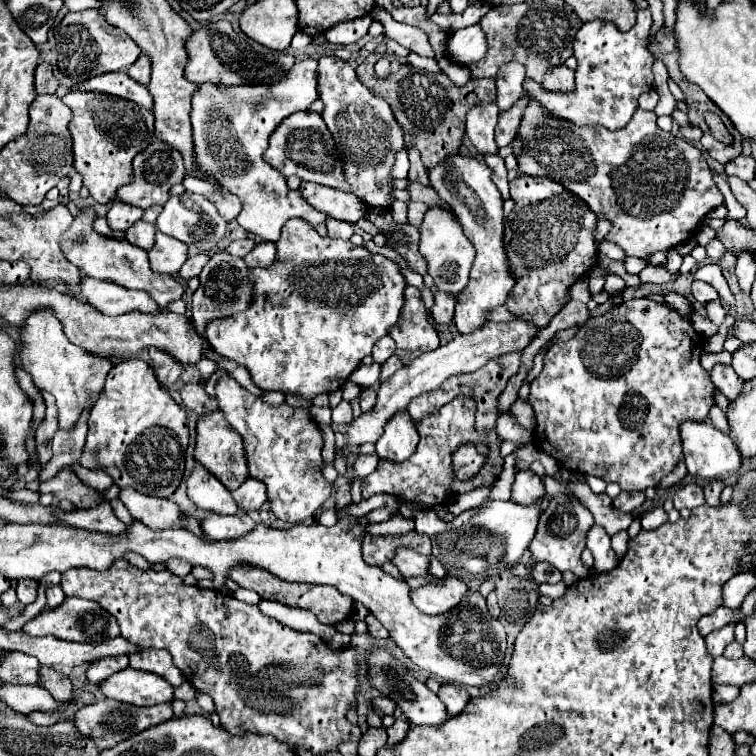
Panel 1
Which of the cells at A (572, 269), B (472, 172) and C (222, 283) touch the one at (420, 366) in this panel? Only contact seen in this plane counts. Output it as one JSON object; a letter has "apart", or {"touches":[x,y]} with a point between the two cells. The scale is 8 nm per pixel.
{"A":{"touches":[529,322]},"B":{"touches":[474,330]},"C":"apart"}

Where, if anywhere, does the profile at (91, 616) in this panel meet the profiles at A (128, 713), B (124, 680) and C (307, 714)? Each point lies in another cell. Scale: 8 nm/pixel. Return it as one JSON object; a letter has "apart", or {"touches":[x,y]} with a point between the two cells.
{"A":"apart","B":"apart","C":{"touches":[100,607]}}

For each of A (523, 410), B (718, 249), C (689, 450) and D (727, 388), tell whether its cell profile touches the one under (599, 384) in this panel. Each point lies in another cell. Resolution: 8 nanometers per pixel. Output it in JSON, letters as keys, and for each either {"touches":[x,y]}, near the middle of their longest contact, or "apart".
{"A":{"touches":[534,414]},"B":"apart","C":{"touches":[679,433]},"D":{"touches":[712,381]}}

